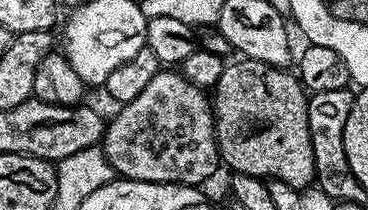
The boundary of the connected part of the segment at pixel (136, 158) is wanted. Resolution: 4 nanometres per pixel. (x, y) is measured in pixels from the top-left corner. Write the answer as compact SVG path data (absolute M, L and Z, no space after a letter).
M161 71L157 75L153 75L153 79L149 84L141 90L141 95L137 95L137 99L133 99L128 105L122 106L118 110L120 113L115 118L106 122L103 130L103 140L101 148L105 159L109 159L109 163L113 167L113 171L120 178L128 181L144 181L145 183L161 183L162 185L194 185L202 186L202 181L207 181L215 173L215 168L220 168L221 158L219 155L219 141L215 138L215 110L213 108L212 98L209 96L208 90L189 83L189 79L183 77L179 71Z

